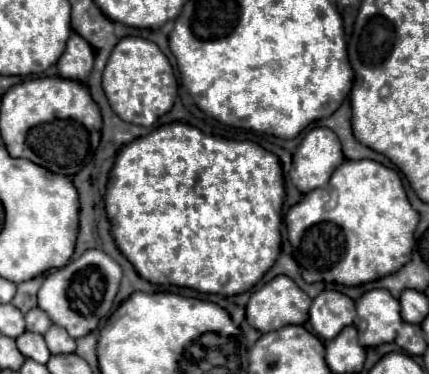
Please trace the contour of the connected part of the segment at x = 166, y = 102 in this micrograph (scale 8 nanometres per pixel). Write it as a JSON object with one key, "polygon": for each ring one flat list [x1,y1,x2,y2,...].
{"polygon":[[132,36,122,38,114,46,102,74,102,86,112,110,124,122,138,126,152,126,160,116,170,112,178,92,174,70,164,52,154,42]]}

